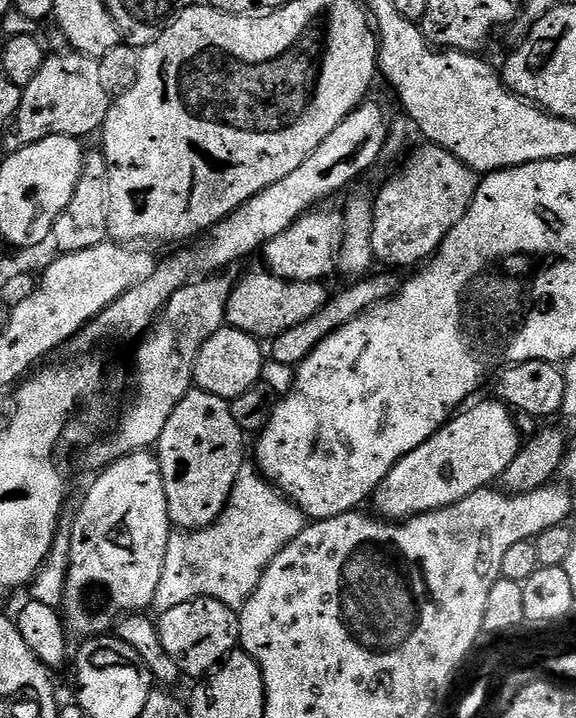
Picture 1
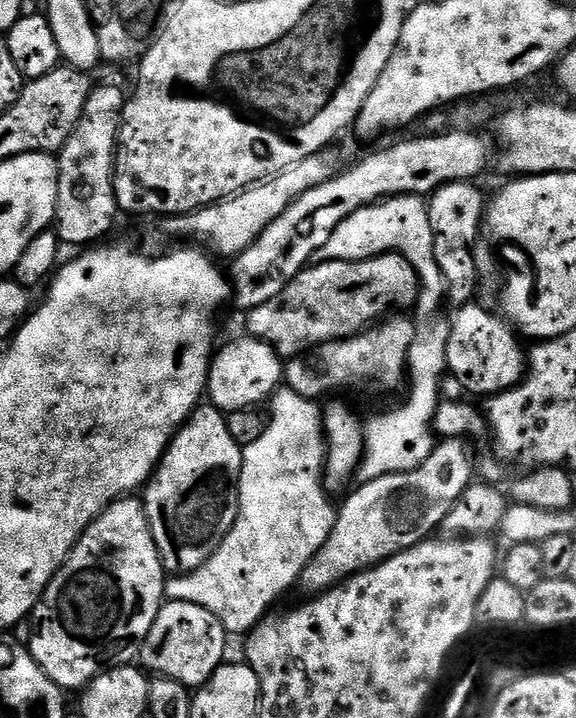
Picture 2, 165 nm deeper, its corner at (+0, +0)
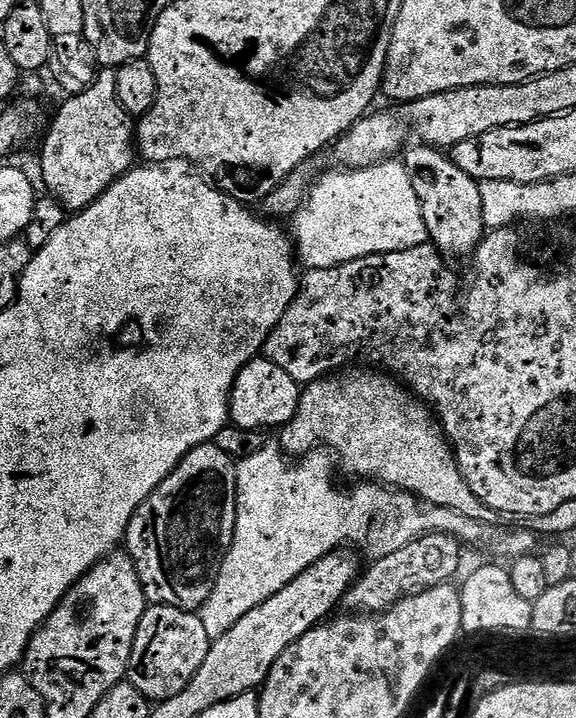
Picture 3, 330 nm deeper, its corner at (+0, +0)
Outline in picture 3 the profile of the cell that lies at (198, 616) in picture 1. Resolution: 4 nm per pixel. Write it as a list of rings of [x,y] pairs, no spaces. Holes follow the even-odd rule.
[[[152,604],[144,609],[144,616],[140,619],[134,650],[128,663],[127,683],[135,686],[149,702],[174,698],[174,694],[182,694],[182,690],[190,686],[194,674],[198,674],[198,666],[206,662],[212,641],[206,634],[202,618],[196,612]]]

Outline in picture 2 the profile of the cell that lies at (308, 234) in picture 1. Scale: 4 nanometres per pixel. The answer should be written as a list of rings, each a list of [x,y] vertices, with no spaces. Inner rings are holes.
[[[405,194],[403,196],[390,196],[377,203],[367,204],[365,208],[359,208],[354,214],[350,214],[336,227],[330,242],[316,251],[315,259],[323,262],[325,260],[369,260],[371,256],[383,256],[385,254],[399,254],[407,256],[412,267],[420,270],[428,258],[430,260],[430,241],[433,239],[433,230],[428,220],[429,205],[416,194]]]

